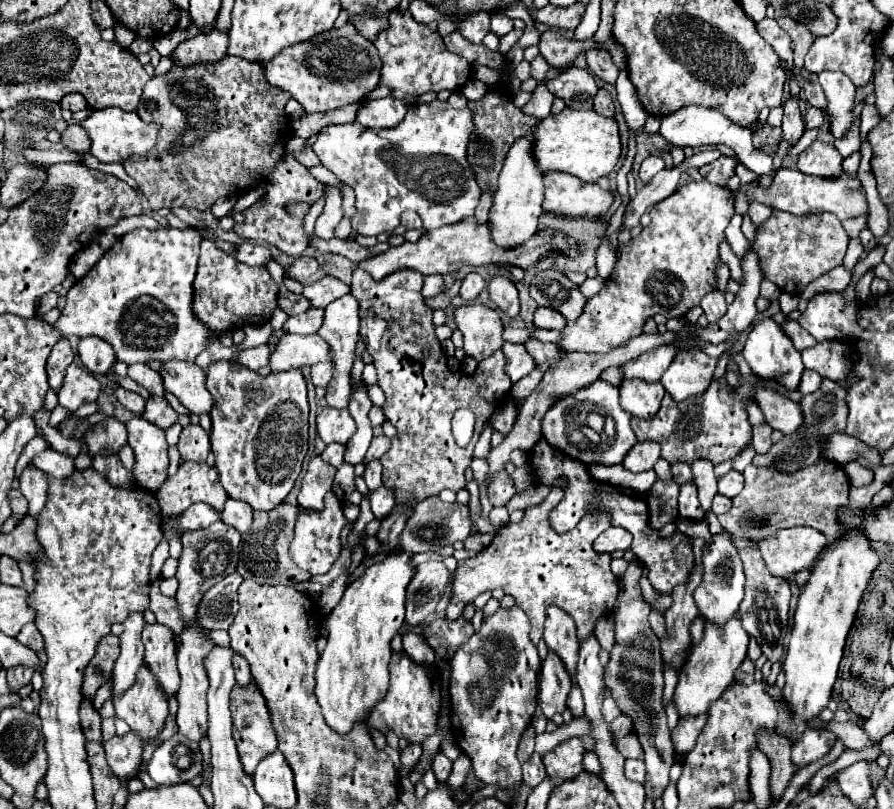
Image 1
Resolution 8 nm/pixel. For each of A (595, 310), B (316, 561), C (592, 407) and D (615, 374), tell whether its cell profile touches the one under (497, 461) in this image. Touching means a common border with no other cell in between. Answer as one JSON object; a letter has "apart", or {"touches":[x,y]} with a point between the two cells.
{"A":{"touches":[606,350]},"B":"apart","C":{"touches":[546,412]},"D":{"touches":[608,367]}}

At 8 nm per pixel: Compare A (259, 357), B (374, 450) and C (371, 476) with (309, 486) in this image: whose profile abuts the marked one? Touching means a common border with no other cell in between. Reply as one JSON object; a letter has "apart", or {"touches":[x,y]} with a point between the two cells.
{"A":"apart","B":"apart","C":"apart"}

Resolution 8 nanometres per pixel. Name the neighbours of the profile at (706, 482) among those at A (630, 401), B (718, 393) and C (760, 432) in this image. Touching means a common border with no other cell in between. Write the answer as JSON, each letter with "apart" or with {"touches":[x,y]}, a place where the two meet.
{"A":"apart","B":{"touches":[703,459]},"C":"apart"}

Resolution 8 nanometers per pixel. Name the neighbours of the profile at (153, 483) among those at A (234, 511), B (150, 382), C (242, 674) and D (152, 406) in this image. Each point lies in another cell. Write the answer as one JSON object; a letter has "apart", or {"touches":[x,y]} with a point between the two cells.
{"A":"apart","B":"apart","C":"apart","D":{"touches":[152,423]}}

